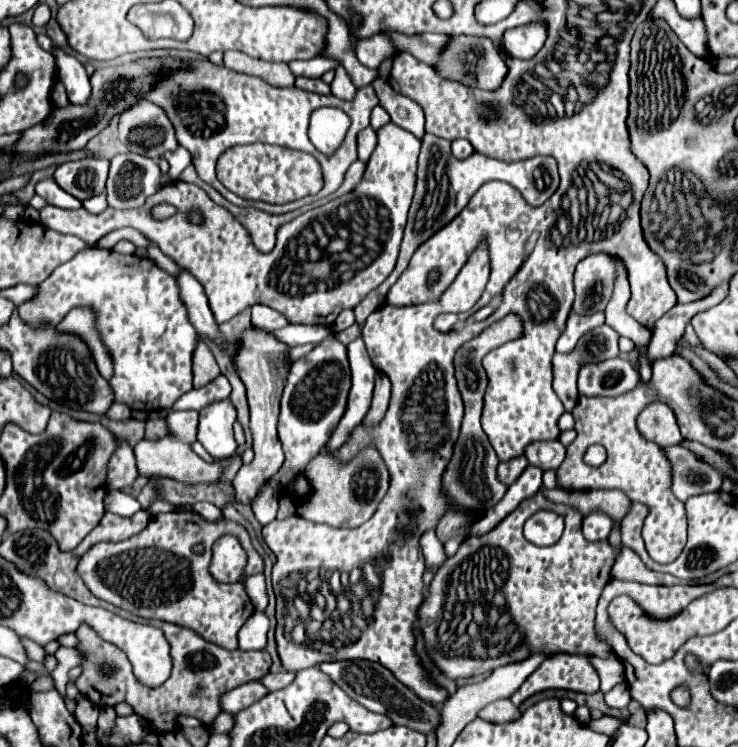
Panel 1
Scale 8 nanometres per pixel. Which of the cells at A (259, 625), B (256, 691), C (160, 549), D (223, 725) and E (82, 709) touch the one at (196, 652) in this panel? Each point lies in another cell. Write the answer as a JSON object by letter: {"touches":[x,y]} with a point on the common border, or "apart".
{"A":{"touches":[251,649]},"B":{"touches":[233,689]},"C":{"touches":[195,632]},"D":{"touches":[214,720]},"E":{"touches":[92,702]}}

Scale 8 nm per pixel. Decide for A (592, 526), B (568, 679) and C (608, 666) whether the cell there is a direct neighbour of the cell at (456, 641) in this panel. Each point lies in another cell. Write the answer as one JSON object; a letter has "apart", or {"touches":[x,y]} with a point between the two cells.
{"A":{"touches":[585,537]},"B":{"touches":[569,653]},"C":{"touches":[601,657]}}

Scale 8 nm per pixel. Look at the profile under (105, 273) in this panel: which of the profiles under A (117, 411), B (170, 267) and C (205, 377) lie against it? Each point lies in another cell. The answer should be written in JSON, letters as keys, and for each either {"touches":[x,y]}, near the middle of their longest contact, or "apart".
{"A":{"touches":[125,404]},"B":{"touches":[161,267]},"C":{"touches":[193,362]}}

